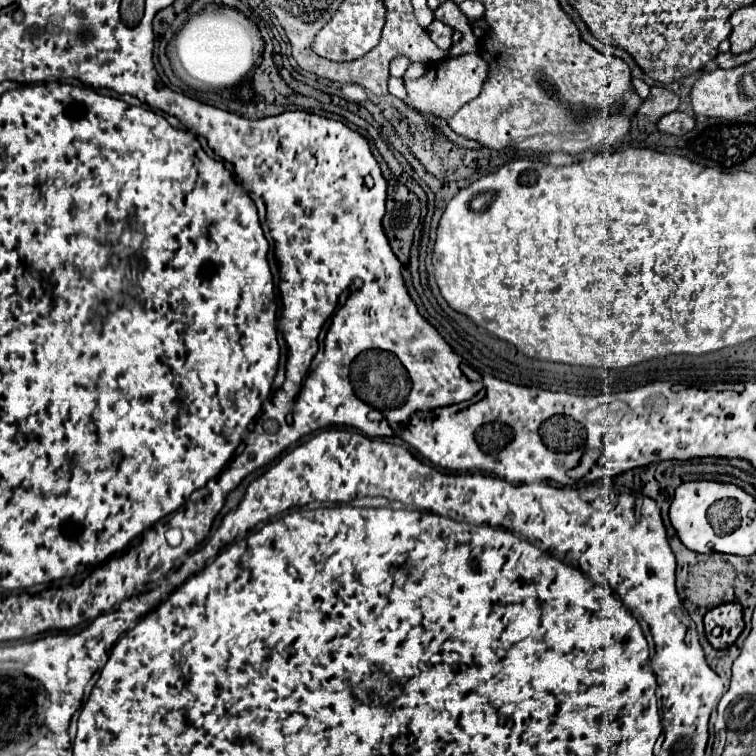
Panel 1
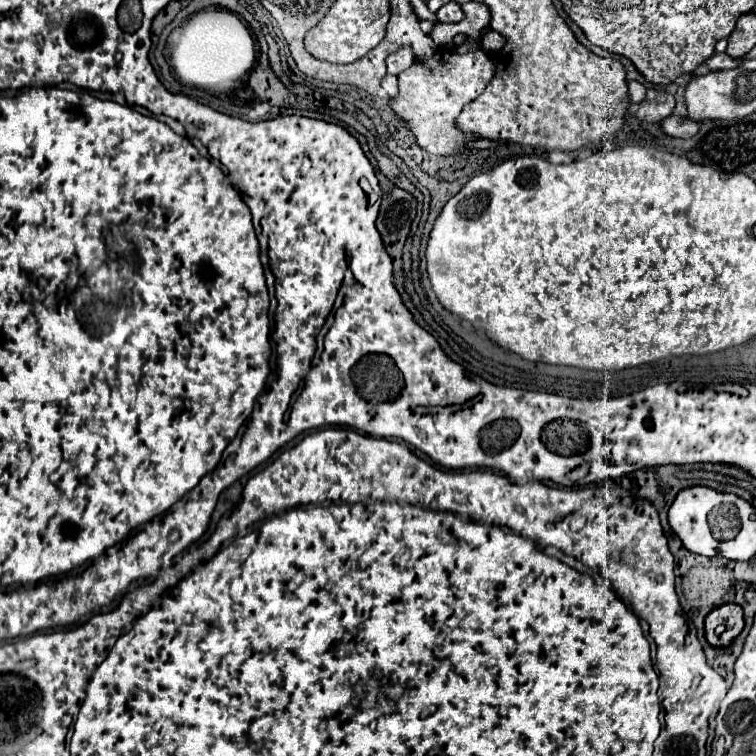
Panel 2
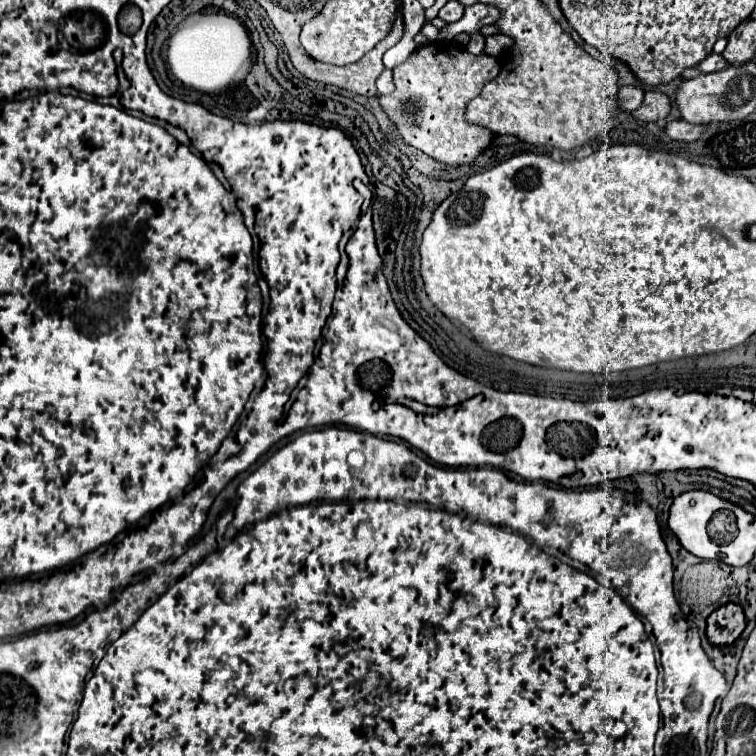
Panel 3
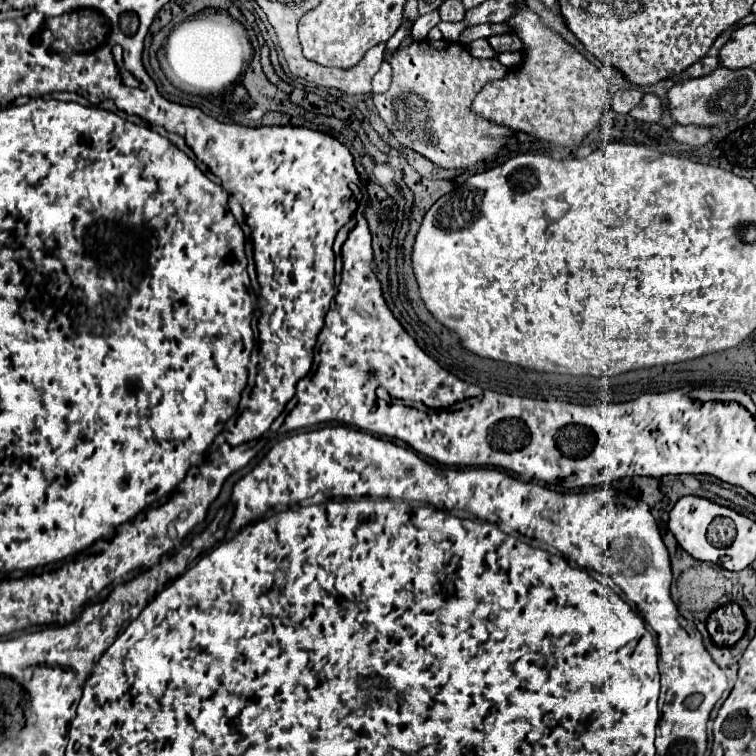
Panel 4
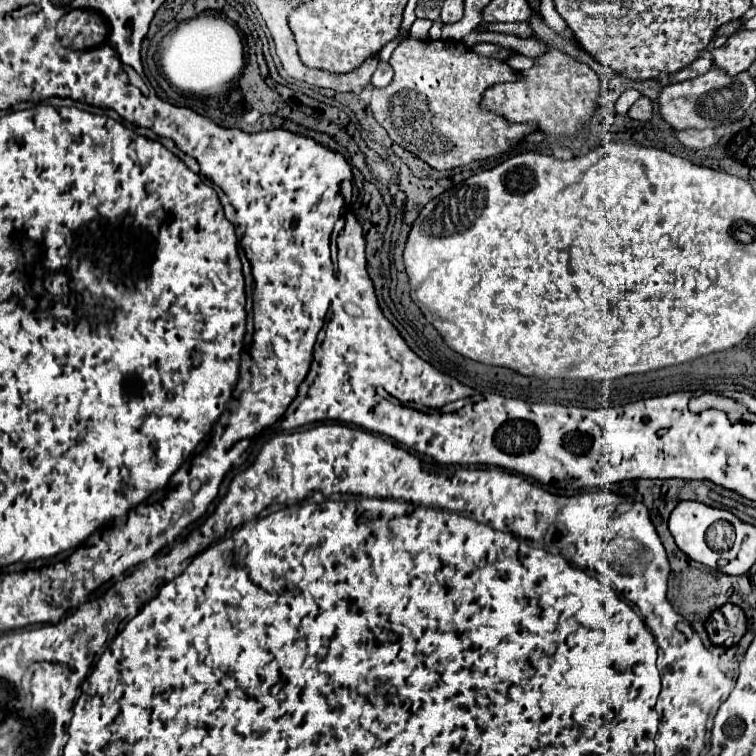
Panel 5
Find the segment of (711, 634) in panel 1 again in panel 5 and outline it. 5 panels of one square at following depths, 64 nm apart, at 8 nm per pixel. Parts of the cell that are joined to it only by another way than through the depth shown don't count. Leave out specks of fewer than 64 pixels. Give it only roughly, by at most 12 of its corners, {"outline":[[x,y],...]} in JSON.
{"outline":[[724,604],[706,620],[716,646],[734,646],[746,634],[746,616]]}

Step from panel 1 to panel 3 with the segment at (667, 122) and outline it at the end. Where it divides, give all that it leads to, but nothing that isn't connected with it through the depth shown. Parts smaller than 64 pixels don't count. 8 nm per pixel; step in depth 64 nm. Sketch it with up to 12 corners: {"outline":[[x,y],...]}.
{"outline":[[684,120],[666,124],[672,140],[696,142],[706,126],[686,124]]}

